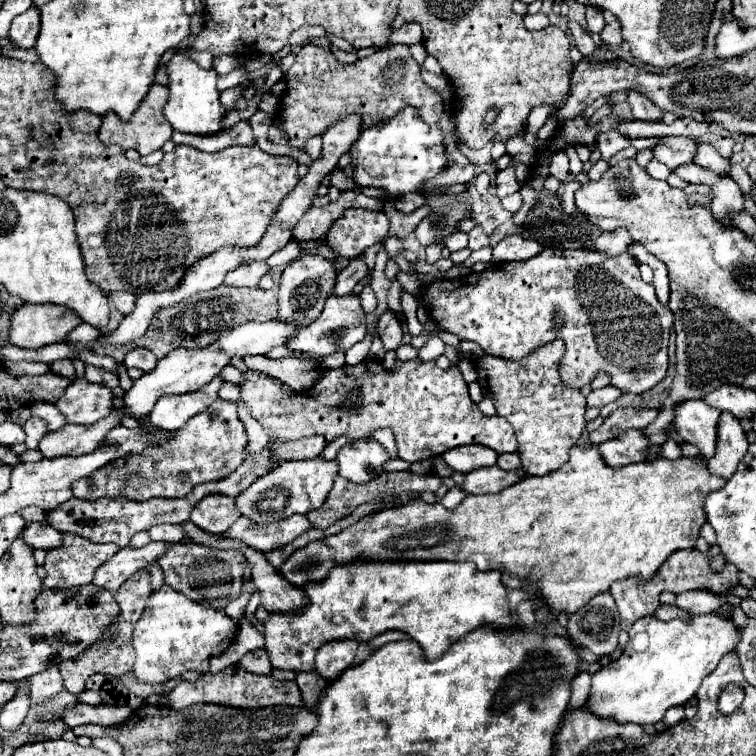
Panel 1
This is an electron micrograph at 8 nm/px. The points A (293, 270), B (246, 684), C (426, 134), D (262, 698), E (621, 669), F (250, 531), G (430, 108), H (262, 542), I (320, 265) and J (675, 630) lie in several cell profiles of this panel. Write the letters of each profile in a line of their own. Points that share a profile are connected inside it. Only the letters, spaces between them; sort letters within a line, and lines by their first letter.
A I
B D
C
E J
F H
G

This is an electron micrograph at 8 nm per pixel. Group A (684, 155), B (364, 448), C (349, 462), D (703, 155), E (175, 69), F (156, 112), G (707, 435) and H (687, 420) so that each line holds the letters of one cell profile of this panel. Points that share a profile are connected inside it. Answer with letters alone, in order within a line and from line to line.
A
B C
D
E
F
G H

